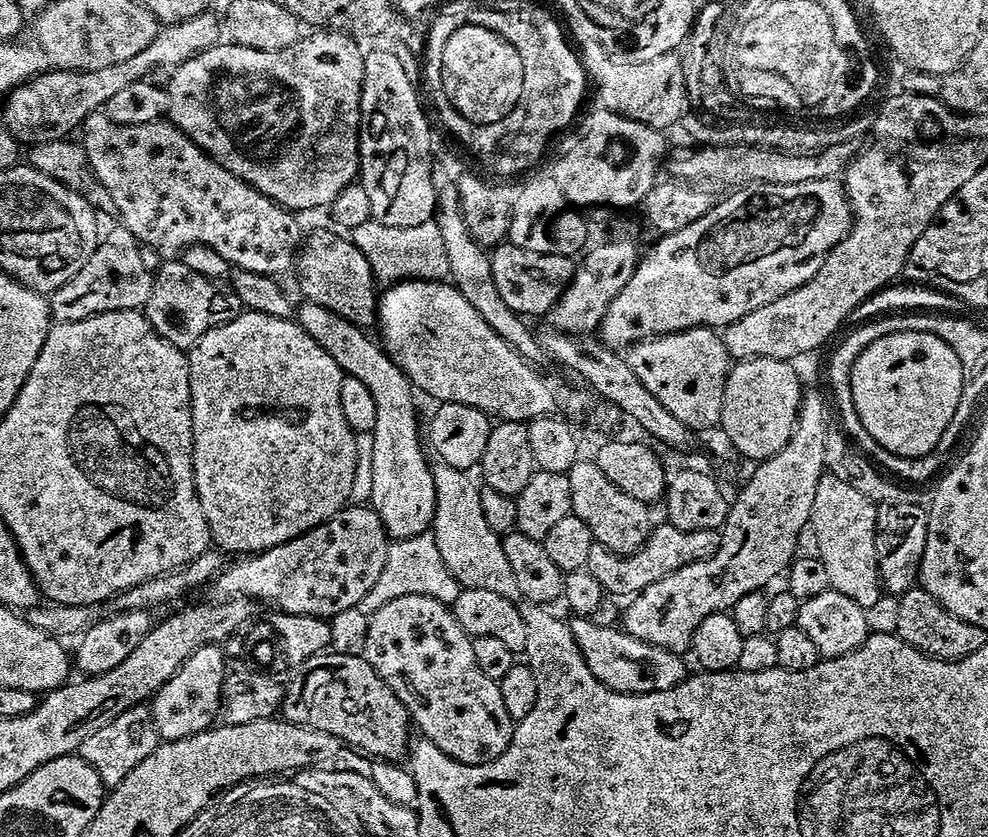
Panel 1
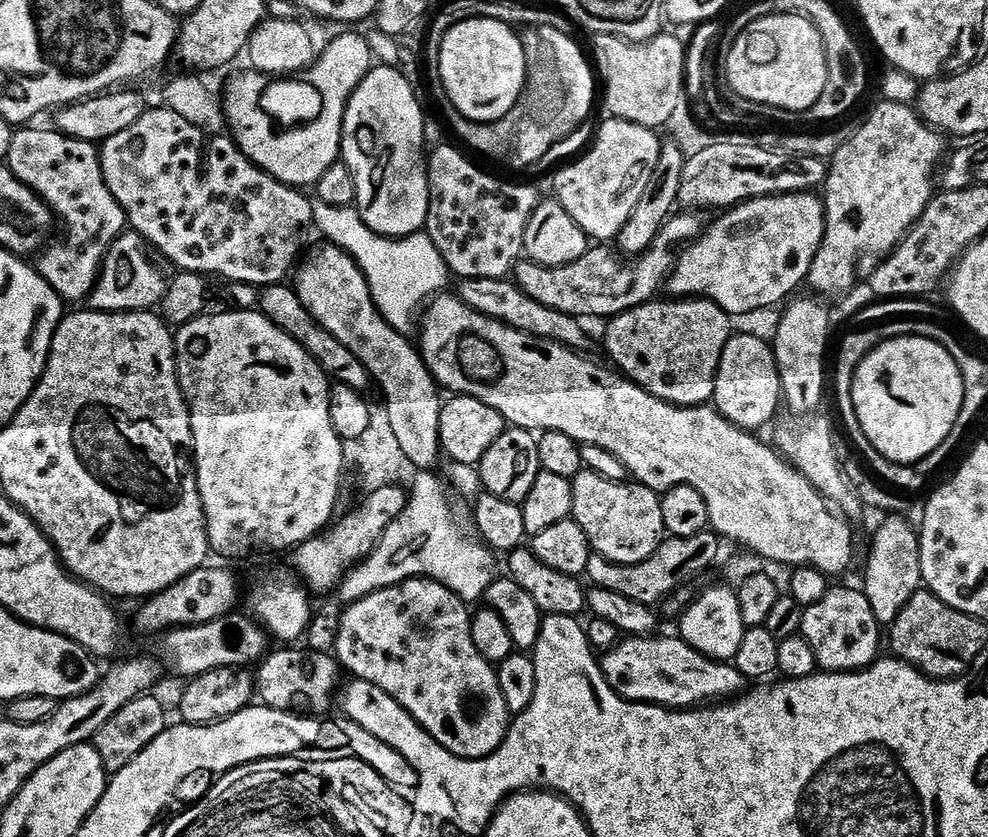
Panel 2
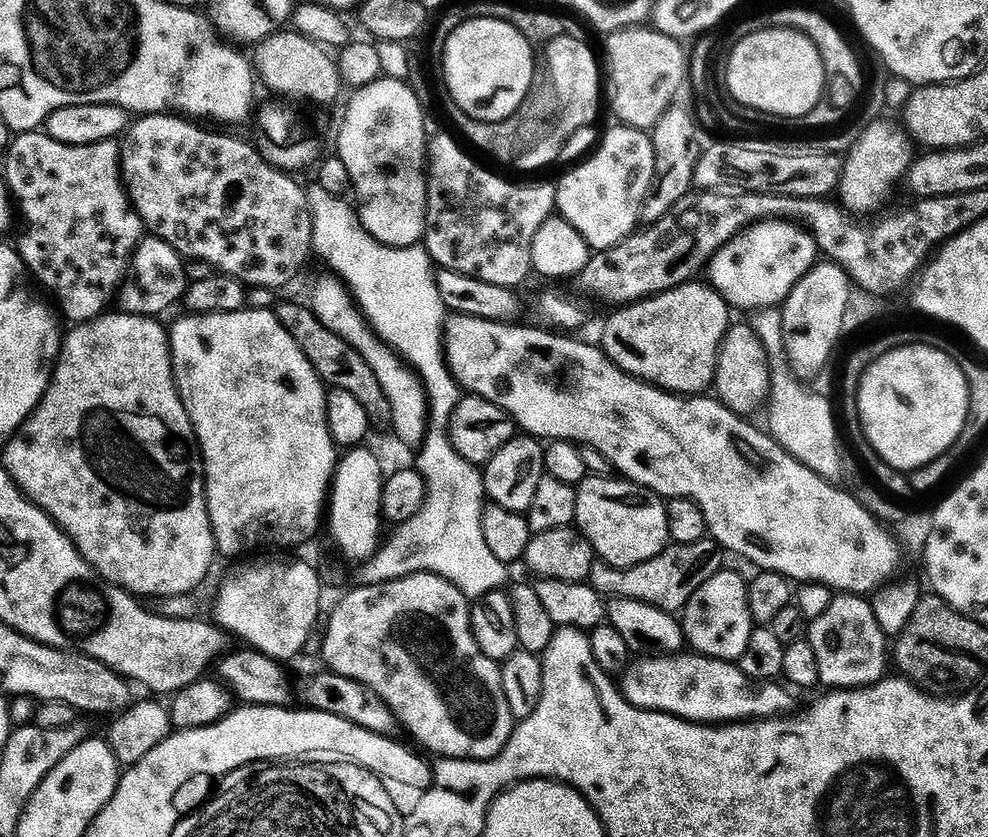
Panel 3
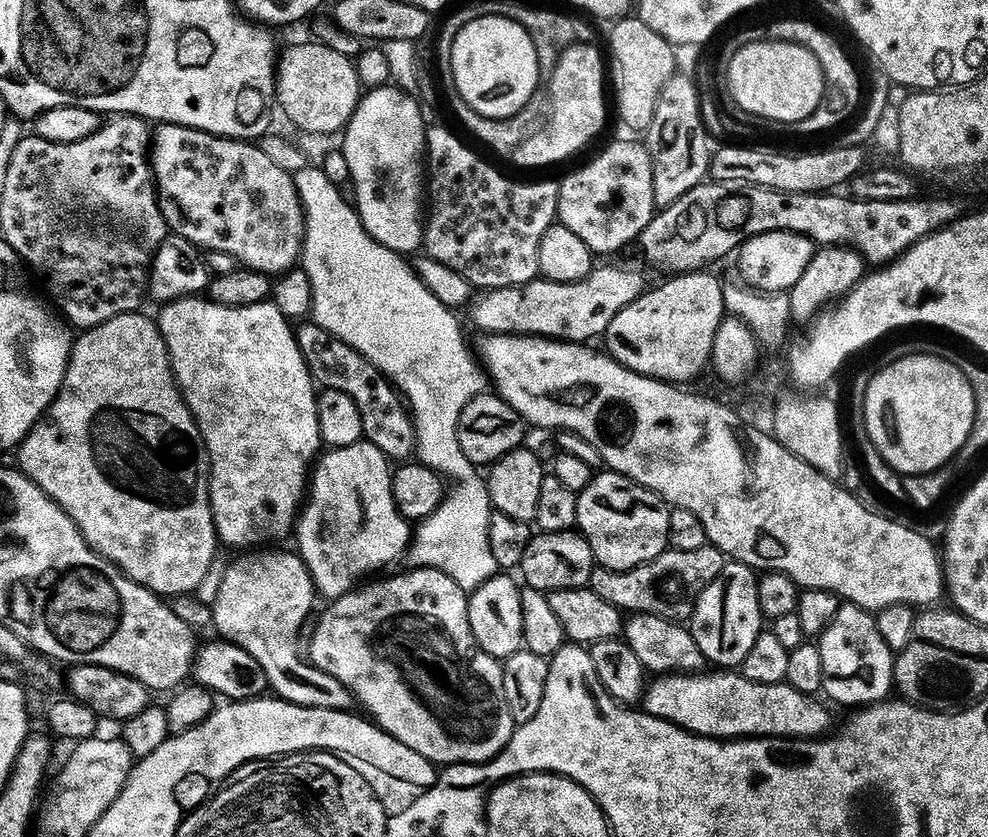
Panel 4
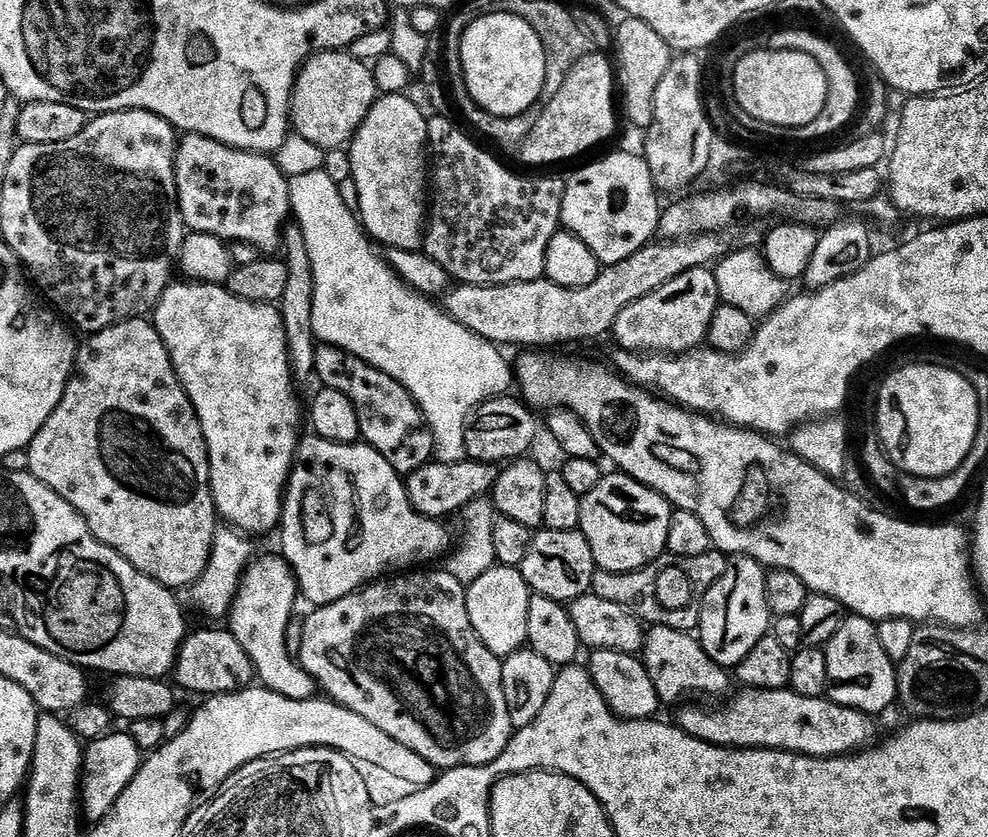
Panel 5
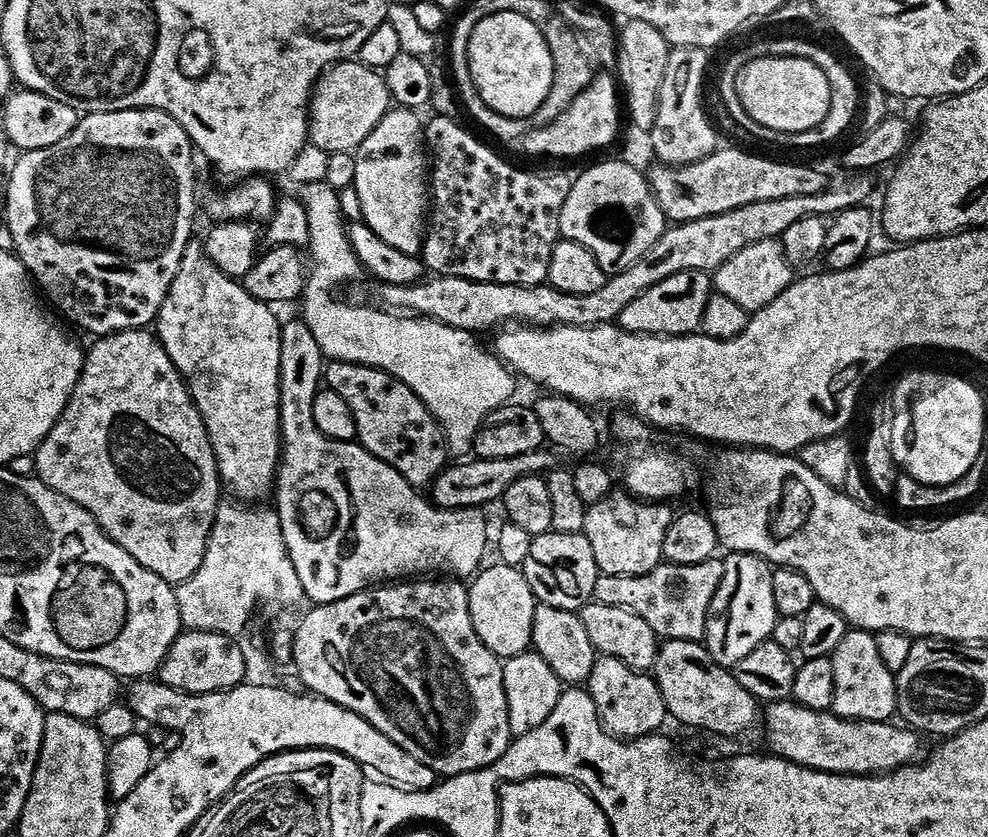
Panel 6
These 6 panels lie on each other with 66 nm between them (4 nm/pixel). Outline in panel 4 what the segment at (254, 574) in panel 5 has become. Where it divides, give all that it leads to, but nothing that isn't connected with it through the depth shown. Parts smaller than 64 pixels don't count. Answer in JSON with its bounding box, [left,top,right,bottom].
[210,550,354,712]

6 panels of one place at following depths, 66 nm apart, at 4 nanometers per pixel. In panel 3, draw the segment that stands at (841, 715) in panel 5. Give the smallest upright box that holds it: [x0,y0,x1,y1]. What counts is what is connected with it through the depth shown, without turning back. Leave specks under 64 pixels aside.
[622,654,797,726]

